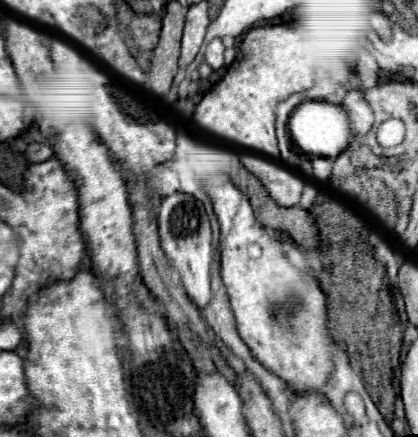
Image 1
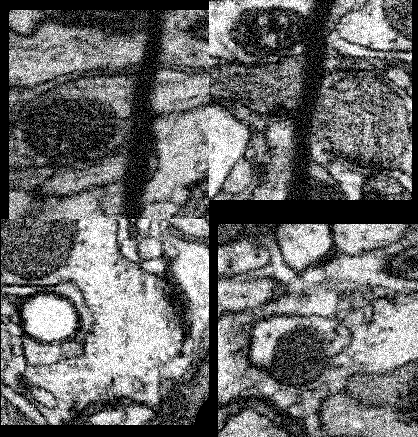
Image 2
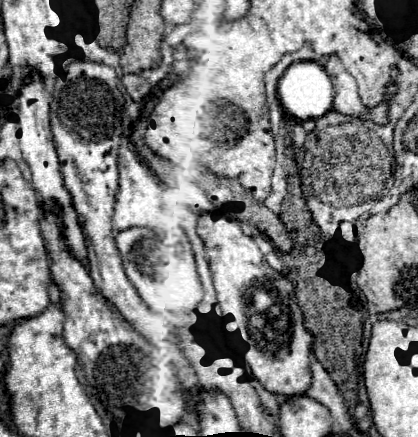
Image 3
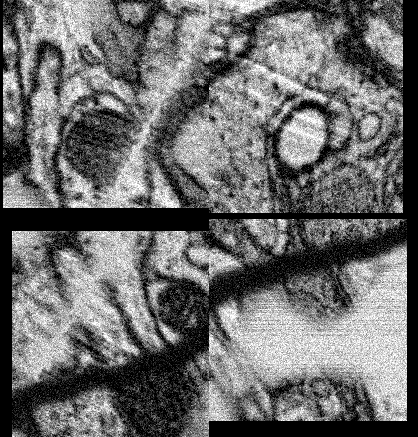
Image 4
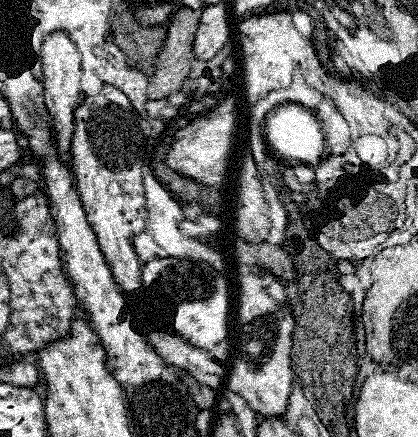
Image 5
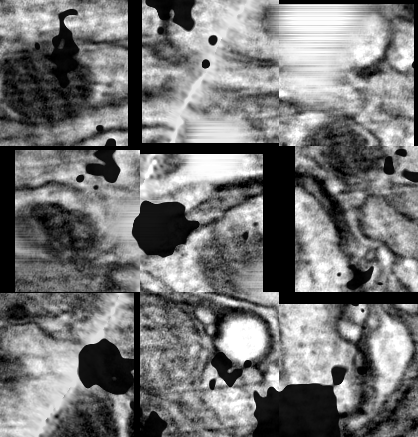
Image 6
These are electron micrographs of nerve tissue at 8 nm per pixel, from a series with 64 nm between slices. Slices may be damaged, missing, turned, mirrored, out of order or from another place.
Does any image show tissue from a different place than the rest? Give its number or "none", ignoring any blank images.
none

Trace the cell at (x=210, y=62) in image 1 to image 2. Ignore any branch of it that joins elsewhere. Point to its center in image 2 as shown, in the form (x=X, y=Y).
(x=150, y=248)

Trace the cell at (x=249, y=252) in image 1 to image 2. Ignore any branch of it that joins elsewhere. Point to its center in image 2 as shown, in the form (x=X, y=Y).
(x=248, y=31)

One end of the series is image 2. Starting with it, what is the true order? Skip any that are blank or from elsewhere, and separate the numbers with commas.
2, 6, 3, 4, 5, 1

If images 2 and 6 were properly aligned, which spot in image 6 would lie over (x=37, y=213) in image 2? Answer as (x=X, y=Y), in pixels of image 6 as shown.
(x=31, y=169)

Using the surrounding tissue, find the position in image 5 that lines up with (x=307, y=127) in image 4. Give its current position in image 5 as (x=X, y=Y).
(x=298, y=127)

